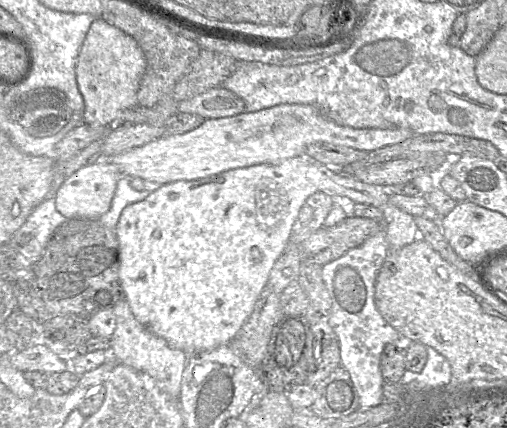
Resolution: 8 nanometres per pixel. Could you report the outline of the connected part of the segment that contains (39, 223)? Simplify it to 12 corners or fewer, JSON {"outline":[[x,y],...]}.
{"outline":[[56,197],[40,203],[20,232],[30,233],[41,255],[54,230],[67,220]]}

